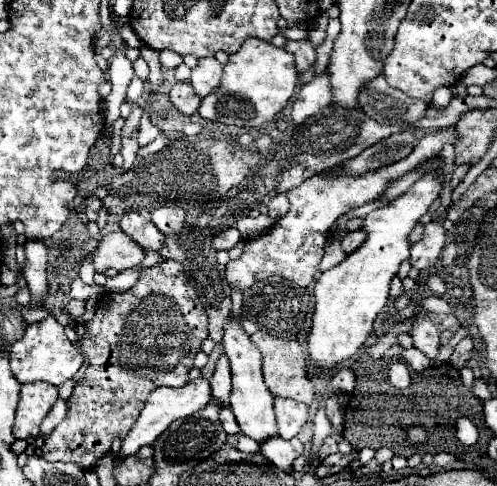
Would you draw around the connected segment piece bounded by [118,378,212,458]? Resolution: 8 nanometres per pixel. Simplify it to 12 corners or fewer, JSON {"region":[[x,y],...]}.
{"region":[[204,378],[150,392],[122,440],[120,458],[136,454],[178,418],[210,402]]}

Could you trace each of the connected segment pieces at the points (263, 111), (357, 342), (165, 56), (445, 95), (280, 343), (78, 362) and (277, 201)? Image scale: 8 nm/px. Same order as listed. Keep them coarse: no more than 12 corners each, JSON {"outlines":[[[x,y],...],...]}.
{"outlines":[[[248,38],[202,98],[206,120],[256,128],[298,84],[294,56]],[[425,174],[366,216],[366,242],[314,284],[310,364],[352,358],[440,196]],[[160,52],[164,68],[182,64],[182,56],[176,52]],[[446,86],[434,92],[432,104],[438,108],[448,106],[452,90]],[[268,332],[252,334],[274,396],[314,400],[306,348]],[[54,316],[30,324],[10,346],[20,384],[60,386],[82,354]],[[276,196],[268,204],[268,216],[272,220],[282,218],[290,204],[288,198]]]}

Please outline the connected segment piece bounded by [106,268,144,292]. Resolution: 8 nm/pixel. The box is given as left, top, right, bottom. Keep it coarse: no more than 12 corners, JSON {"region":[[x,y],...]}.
{"region":[[126,270],[106,280],[106,290],[126,292],[142,270]]}

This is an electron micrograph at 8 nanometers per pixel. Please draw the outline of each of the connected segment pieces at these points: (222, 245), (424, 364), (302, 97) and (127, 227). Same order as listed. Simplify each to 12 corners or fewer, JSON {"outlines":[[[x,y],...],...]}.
{"outlines":[[[228,228],[214,238],[216,250],[230,250],[242,240],[236,228]],[[414,348],[402,352],[404,360],[414,372],[430,366],[426,354]],[[328,72],[300,88],[292,120],[300,126],[332,102]],[[138,212],[124,214],[120,228],[144,250],[160,250],[164,234]]]}

